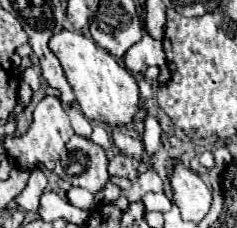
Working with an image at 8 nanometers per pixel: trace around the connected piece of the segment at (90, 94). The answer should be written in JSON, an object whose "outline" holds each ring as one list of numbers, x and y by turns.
{"outline":[[61,29,57,35,49,39,49,49,59,59,69,85,77,97,77,103,87,119,103,121,111,127,127,125,133,121,137,107,141,105,139,87,135,77,121,67,103,47,99,47,93,39,87,39,79,31]]}

